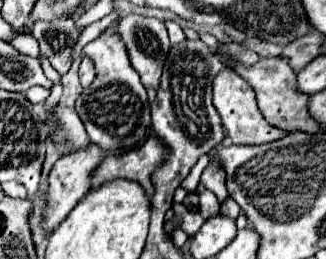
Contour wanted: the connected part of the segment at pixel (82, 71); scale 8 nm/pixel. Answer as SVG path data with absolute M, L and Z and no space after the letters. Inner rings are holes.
M82 57L82 61L80 61L80 69L78 69L78 75L80 75L80 83L82 83L82 87L92 85L96 73L94 73L94 63L92 63L90 57Z

